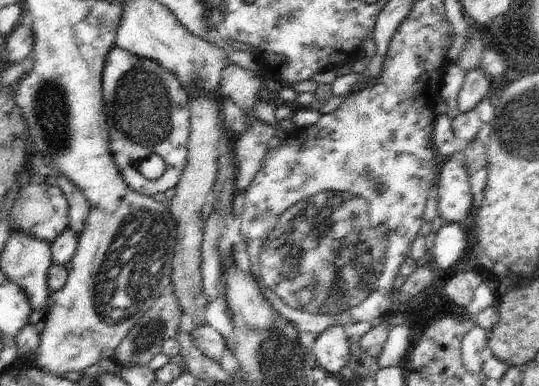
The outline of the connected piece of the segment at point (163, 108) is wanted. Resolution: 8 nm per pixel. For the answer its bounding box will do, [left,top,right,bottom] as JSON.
[101,49,189,199]

